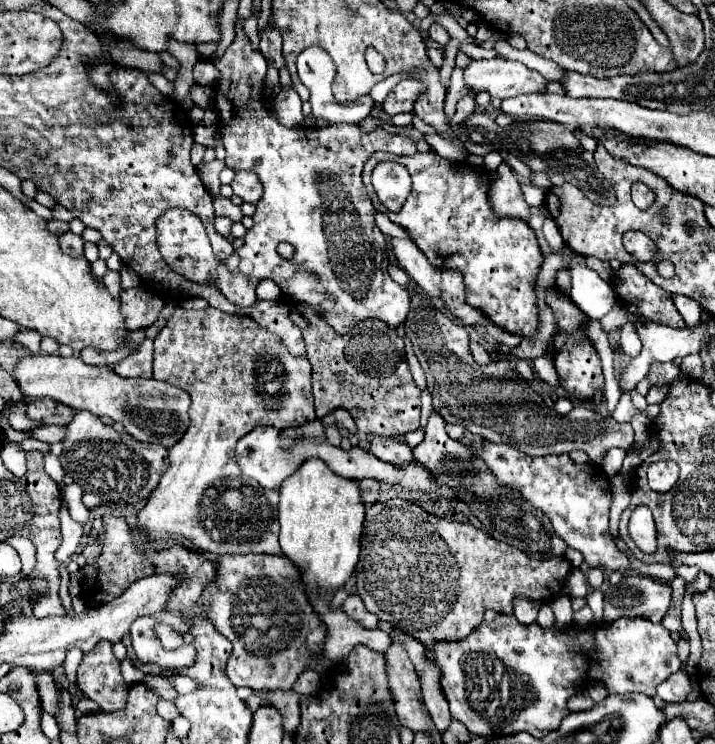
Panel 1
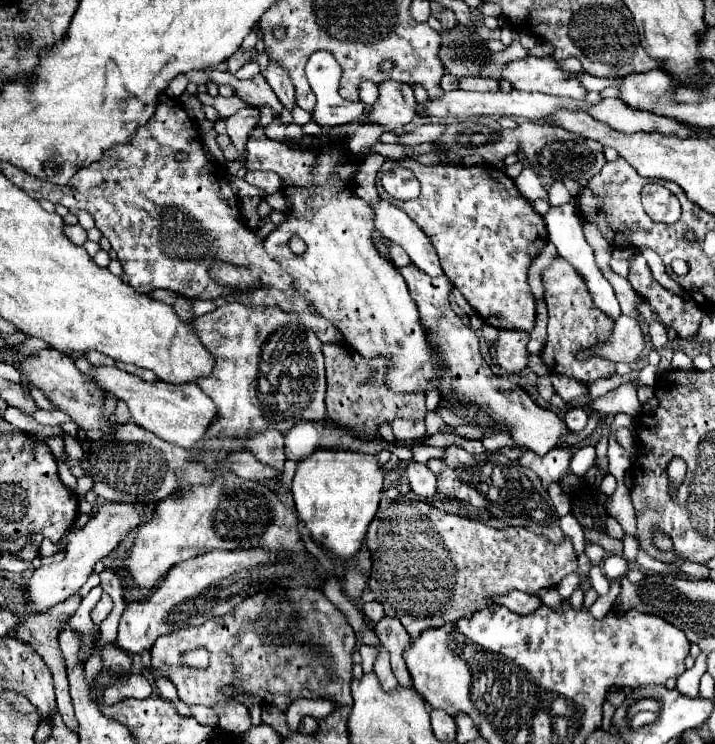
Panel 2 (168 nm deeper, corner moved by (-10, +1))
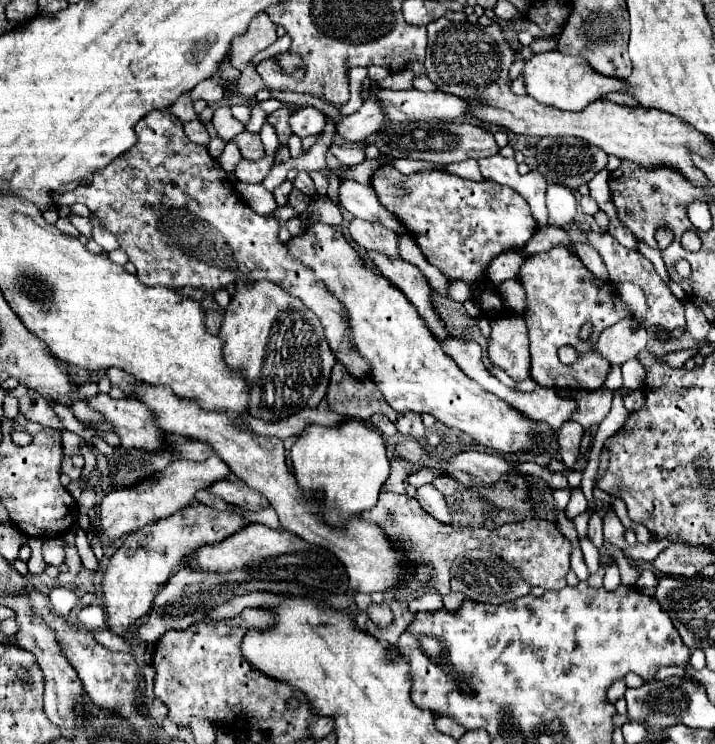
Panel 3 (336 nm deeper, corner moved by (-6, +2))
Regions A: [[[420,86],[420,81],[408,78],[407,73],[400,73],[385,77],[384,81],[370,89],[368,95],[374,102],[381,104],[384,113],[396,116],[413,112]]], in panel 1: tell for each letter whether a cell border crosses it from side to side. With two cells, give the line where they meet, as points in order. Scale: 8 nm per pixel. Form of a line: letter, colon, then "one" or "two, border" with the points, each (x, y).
A: two, border (407, 78), (401, 79), (387, 93), (381, 103)

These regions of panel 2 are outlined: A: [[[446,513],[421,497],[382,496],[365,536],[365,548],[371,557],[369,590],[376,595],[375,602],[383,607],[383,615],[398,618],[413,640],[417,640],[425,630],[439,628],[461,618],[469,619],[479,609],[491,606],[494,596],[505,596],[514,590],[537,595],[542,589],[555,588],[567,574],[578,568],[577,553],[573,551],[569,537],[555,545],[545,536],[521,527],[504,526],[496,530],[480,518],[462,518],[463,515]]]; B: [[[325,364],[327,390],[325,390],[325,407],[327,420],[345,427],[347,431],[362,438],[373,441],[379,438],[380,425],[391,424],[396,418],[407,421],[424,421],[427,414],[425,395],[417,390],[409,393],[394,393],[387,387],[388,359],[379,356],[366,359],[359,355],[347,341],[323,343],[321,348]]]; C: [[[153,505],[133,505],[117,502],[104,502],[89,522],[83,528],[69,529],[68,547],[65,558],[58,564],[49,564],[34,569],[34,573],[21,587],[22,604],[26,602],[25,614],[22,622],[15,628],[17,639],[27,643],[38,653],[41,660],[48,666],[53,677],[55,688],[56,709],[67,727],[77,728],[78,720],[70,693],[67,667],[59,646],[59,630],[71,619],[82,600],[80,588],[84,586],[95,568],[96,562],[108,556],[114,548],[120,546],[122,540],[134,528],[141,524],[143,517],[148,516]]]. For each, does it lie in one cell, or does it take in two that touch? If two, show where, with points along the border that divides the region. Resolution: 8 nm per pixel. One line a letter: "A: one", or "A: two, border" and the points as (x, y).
A: one
B: one
C: two, border (78, 593), (70, 595), (46, 611), (25, 614)

